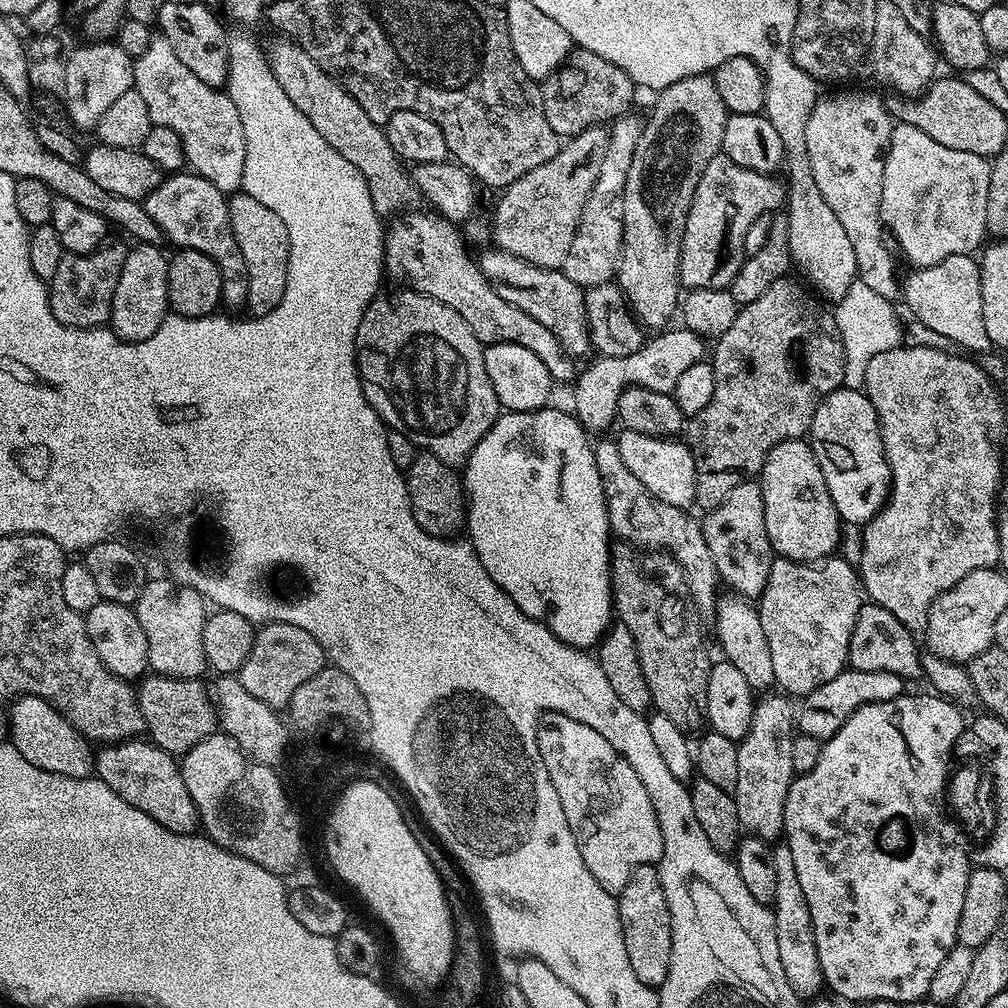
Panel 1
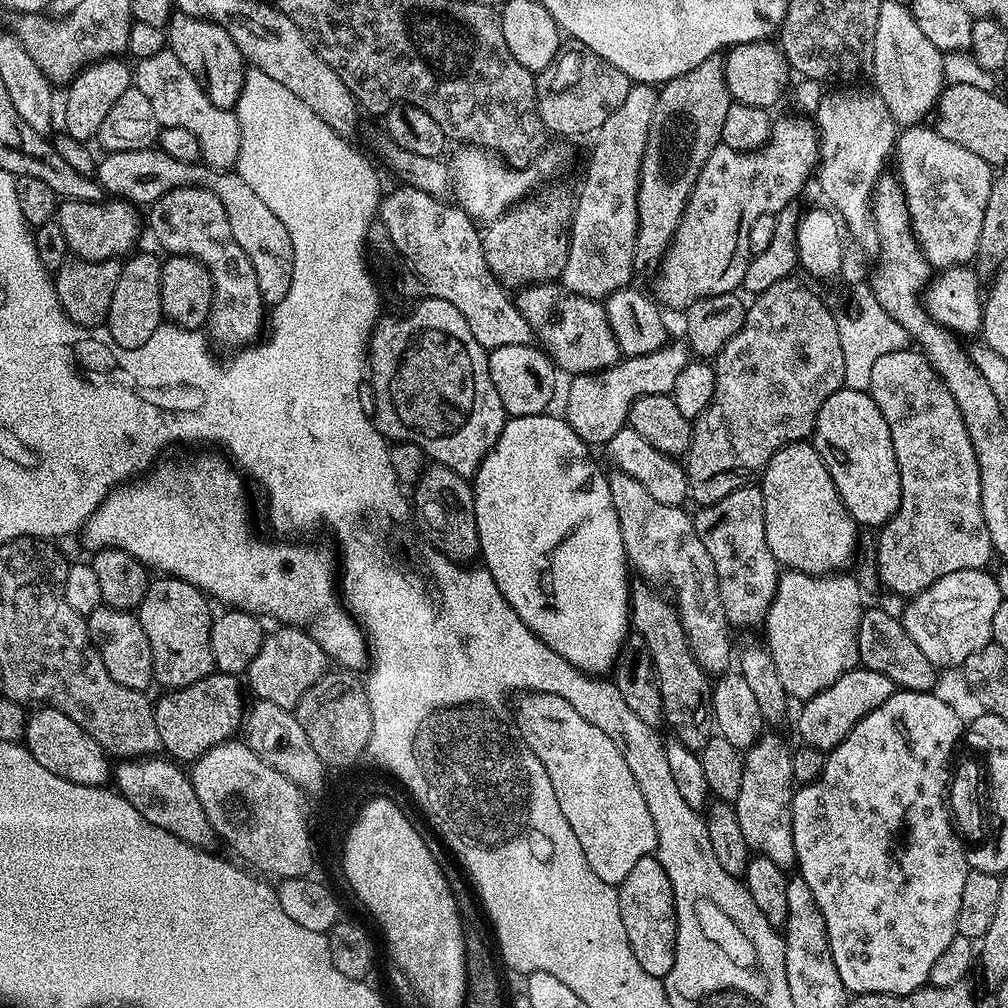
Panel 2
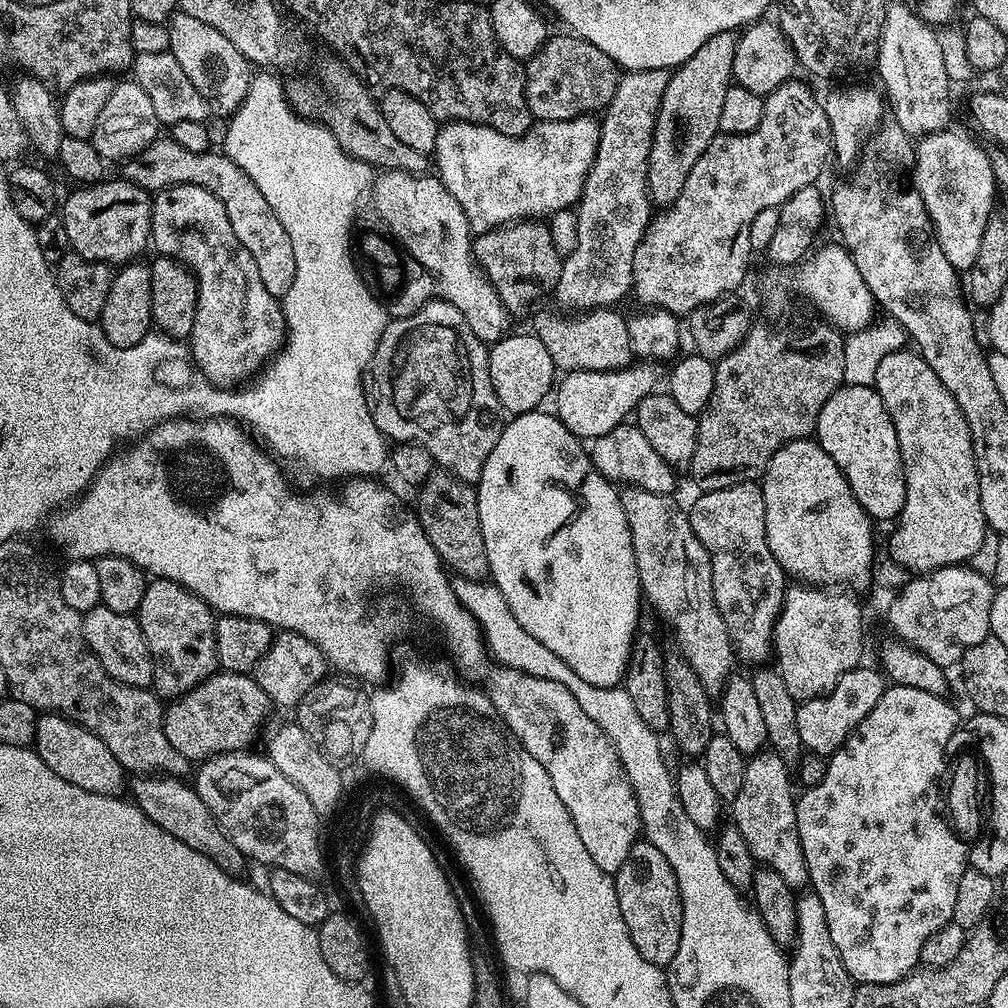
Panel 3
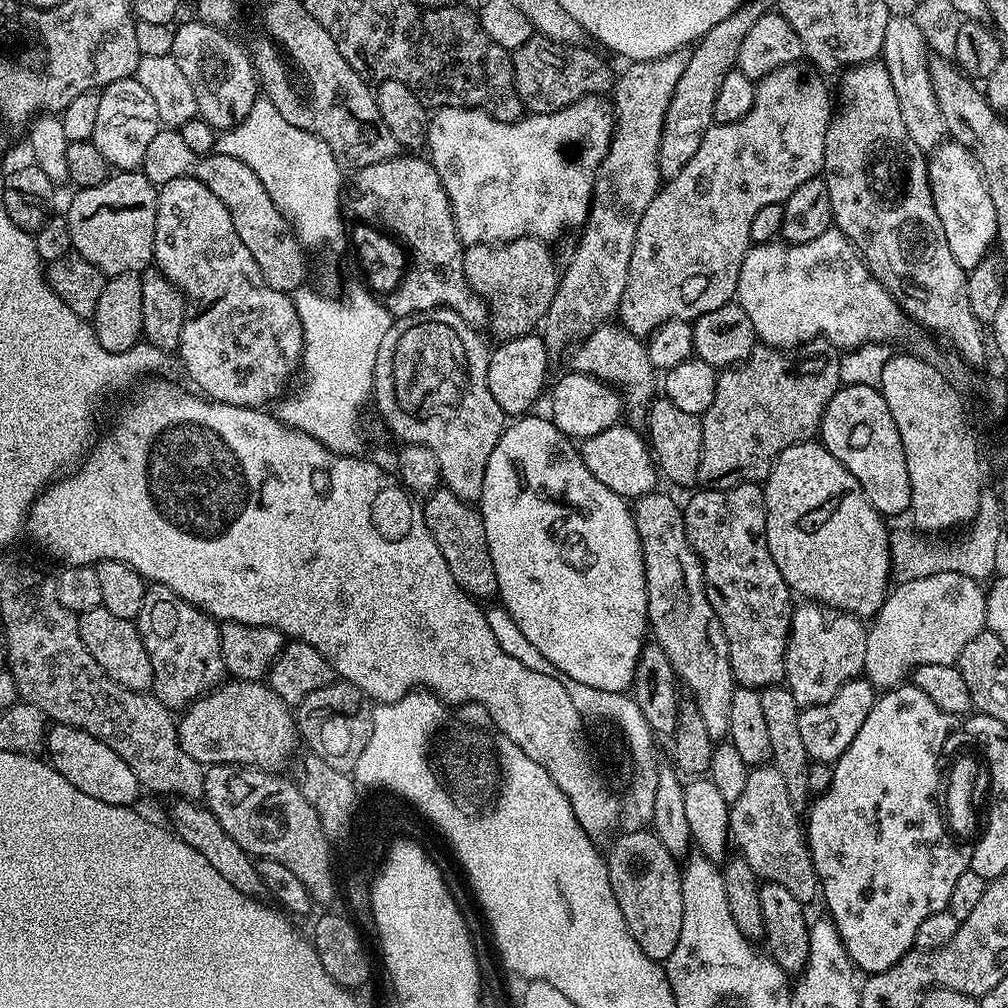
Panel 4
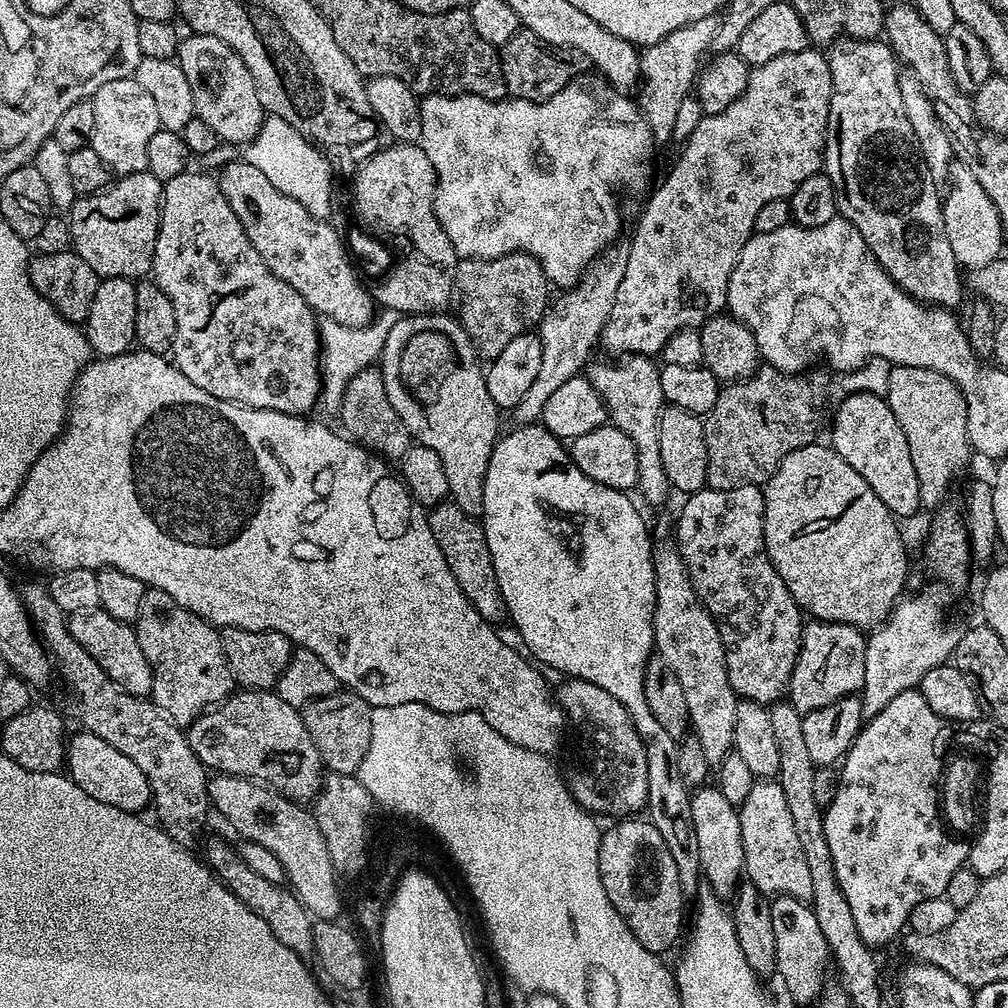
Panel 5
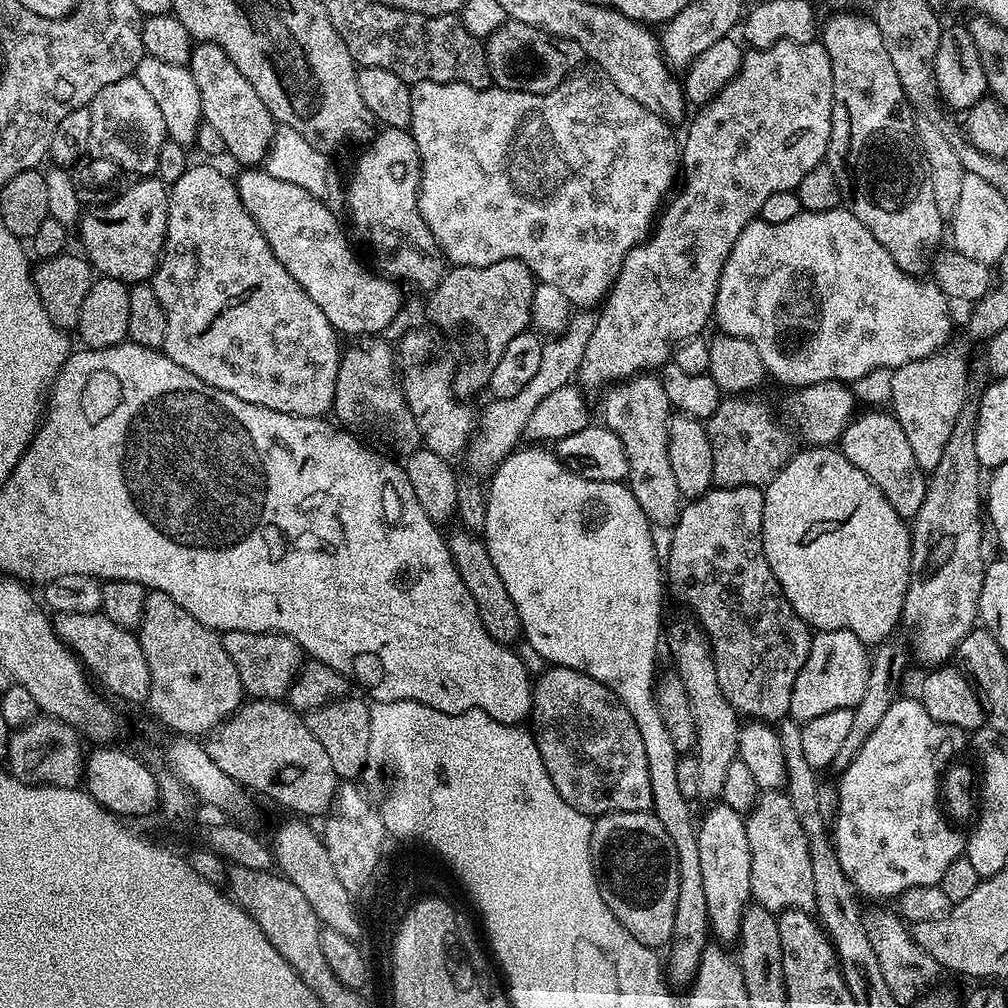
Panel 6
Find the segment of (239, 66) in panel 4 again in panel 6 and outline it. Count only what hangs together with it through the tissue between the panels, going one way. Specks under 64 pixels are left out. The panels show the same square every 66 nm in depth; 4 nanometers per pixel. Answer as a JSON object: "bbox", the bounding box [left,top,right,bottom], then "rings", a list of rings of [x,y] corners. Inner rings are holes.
{"bbox":[186,43,278,166],"rings":[[[197,43],[192,49],[192,56],[186,67],[198,85],[198,98],[202,98],[203,123],[214,126],[220,132],[225,153],[229,157],[232,155],[240,163],[240,166],[263,165],[278,125],[272,119],[270,110],[266,110],[266,106],[262,106],[262,98],[258,98],[254,86],[250,86],[250,82],[246,82],[246,77],[238,70],[238,66],[234,66],[234,62],[230,62],[226,50],[222,50],[222,46]]]}

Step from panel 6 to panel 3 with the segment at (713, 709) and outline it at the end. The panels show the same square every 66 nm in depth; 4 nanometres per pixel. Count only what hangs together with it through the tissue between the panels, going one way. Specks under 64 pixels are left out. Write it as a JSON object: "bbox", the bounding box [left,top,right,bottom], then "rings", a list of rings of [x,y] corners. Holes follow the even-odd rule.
{"bbox":[620,487,734,694],"rings":[[[625,487],[620,492],[622,510],[628,515],[628,525],[634,546],[634,558],[638,566],[640,591],[643,599],[656,607],[656,612],[676,631],[676,644],[679,655],[683,656],[689,666],[698,674],[702,686],[706,686],[709,694],[724,691],[726,681],[733,675],[732,660],[734,649],[732,639],[726,630],[726,622],[722,622],[722,614],[718,614],[718,606],[714,602],[712,589],[712,563],[710,554],[702,542],[694,534],[688,521],[688,512],[675,504],[672,496],[650,494],[645,488]]]}

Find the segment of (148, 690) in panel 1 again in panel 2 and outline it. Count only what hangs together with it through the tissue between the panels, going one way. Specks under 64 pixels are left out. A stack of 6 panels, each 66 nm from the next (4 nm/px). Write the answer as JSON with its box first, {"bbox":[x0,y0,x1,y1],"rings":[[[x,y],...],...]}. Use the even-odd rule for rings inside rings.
{"bbox":[154,671,246,762],"rings":[[[213,671],[211,676],[204,676],[185,688],[165,691],[163,695],[164,697],[160,701],[157,699],[154,704],[158,738],[161,749],[173,761],[194,762],[208,748],[233,739],[241,731],[246,715],[245,693],[242,691],[241,681],[235,676]]]}

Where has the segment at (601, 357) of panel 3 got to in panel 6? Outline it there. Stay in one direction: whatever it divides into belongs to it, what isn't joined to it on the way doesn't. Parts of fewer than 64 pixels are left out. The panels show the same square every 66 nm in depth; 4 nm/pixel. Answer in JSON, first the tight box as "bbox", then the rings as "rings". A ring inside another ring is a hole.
{"bbox":[602,374,682,529],"rings":[[[637,374],[611,385],[604,394],[602,424],[614,434],[618,434],[626,450],[627,486],[634,494],[634,498],[638,498],[638,506],[642,506],[642,514],[646,514],[649,524],[657,529],[671,529],[680,516],[682,497],[670,467],[668,449],[670,405],[666,398],[666,390],[662,390],[659,375]]]}

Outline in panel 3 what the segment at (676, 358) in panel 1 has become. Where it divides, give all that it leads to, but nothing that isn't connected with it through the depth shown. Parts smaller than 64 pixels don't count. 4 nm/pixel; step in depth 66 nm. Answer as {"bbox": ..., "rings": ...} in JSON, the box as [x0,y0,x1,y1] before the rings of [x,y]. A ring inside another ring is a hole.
{"bbox":[554,362,662,442],"rings":[[[633,362],[627,368],[618,370],[578,370],[577,372],[565,372],[559,377],[558,383],[554,388],[554,400],[556,396],[556,408],[554,415],[560,419],[575,436],[580,437],[581,441],[591,442],[602,434],[610,434],[619,424],[625,423],[635,413],[638,402],[642,398],[651,396],[662,384],[662,368],[656,362]]]}

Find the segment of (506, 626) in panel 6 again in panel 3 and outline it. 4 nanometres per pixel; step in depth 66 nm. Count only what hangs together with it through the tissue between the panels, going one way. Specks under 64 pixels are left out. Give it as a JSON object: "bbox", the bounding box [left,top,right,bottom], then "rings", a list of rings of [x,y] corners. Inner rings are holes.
{"bbox":[414,470,488,580],"rings":[[[436,470],[425,478],[417,492],[420,493],[416,496],[416,504],[414,503],[415,514],[420,519],[422,530],[426,530],[426,538],[430,538],[430,546],[438,550],[445,568],[460,580],[485,579],[488,576],[488,559],[475,487],[448,472]]]}

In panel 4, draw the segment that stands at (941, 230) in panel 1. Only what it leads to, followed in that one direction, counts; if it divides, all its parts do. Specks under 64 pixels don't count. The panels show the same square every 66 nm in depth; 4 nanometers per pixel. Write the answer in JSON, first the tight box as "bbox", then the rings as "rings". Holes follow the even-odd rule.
{"bbox":[928,142,997,270],"rings":[[[944,142],[931,153],[928,181],[934,198],[934,210],[938,210],[942,230],[946,230],[946,242],[950,242],[950,254],[954,254],[958,266],[971,270],[989,255],[988,247],[997,243],[994,202],[990,202],[980,168],[966,146]]]}

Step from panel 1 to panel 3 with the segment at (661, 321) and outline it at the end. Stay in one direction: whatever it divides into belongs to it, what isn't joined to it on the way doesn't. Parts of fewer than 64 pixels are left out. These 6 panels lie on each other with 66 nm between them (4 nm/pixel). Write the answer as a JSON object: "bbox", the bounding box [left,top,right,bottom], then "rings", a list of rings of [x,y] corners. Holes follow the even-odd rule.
{"bbox":[648,32,736,206],"rings":[[[723,32],[710,38],[698,54],[691,56],[668,77],[666,94],[662,94],[660,109],[656,115],[654,138],[648,159],[648,194],[653,205],[667,206],[682,194],[686,178],[694,164],[710,146],[710,142],[720,132],[722,106],[726,94],[733,87],[734,50],[736,32]]]}

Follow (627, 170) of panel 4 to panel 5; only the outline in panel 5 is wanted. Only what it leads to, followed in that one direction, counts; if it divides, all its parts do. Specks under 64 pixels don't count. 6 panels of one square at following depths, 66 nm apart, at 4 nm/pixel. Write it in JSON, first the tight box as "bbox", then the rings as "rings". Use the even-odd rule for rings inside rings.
{"bbox":[514,16,721,425],"rings":[[[706,16],[666,34],[658,42],[647,45],[640,52],[640,79],[638,81],[638,105],[644,113],[646,122],[652,127],[652,135],[657,141],[673,139],[674,118],[678,114],[678,106],[693,91],[696,78],[702,68],[707,53],[714,42],[714,34],[718,34],[721,17]],[[612,246],[601,252],[588,267],[584,279],[573,288],[567,289],[561,295],[564,297],[557,304],[555,301],[545,312],[544,319],[538,325],[538,335],[542,342],[542,367],[538,370],[530,390],[526,390],[526,398],[522,398],[522,402],[518,402],[514,409],[517,425],[537,423],[544,415],[544,407],[550,394],[554,394],[554,390],[561,388],[565,382],[570,382],[570,378],[581,375],[593,359],[592,351],[598,348],[606,318],[610,318],[610,310],[614,307],[618,282],[622,282],[622,274],[626,274],[627,247],[616,247]]]}

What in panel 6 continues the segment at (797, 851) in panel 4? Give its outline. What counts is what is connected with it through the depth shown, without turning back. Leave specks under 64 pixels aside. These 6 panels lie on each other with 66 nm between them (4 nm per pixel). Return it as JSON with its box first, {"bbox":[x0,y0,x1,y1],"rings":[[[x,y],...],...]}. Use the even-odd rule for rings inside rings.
{"bbox":[744,790,816,914],"rings":[[[764,790],[756,805],[747,813],[744,825],[750,841],[750,886],[752,900],[777,914],[785,908],[801,908],[812,912],[816,907],[814,874],[810,871],[808,839],[790,806],[790,798],[780,790]]]}

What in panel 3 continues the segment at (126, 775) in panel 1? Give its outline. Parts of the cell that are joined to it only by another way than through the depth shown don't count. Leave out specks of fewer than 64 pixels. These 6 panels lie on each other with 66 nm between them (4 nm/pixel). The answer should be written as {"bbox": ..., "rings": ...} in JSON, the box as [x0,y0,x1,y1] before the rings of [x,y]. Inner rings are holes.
{"bbox":[131,774,246,876],"rings":[[[140,774],[131,781],[131,799],[144,811],[148,817],[160,824],[162,830],[174,834],[178,842],[186,842],[194,850],[206,854],[222,870],[226,870],[231,876],[240,876],[243,873],[246,857],[234,846],[234,842],[222,830],[222,826],[210,814],[210,806],[202,802],[202,798],[196,793],[195,787],[191,783],[183,784],[185,781],[179,776],[169,776],[167,774]]]}

